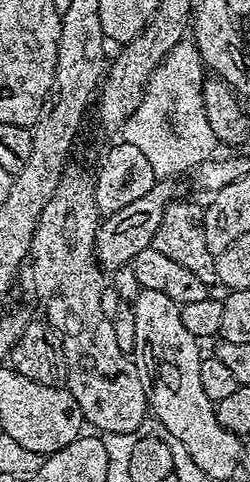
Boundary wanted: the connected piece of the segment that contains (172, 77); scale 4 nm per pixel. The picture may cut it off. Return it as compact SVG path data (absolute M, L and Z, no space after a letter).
M192 41L177 43L154 70L140 105L120 128L121 138L128 145L136 145L136 149L148 157L152 173L159 180L168 181L189 167L189 171L197 168L211 158L214 147L219 146L202 104L202 71L204 64L197 45Z

